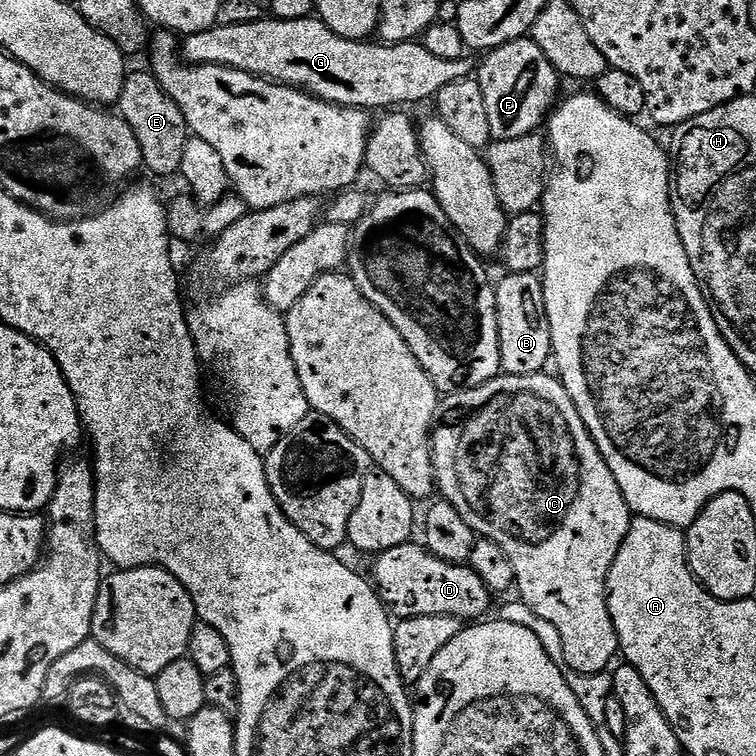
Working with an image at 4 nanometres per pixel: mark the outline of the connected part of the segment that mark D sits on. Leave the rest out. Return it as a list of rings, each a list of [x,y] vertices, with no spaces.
[[[409,542],[394,546],[394,550],[386,550],[375,557],[376,565],[372,568],[371,583],[384,607],[397,621],[415,616],[429,616],[430,614],[446,614],[457,616],[462,622],[476,622],[487,617],[488,599],[490,593],[488,588],[478,578],[478,574],[468,564],[451,564],[442,558],[438,558],[433,552],[429,552],[420,542]]]

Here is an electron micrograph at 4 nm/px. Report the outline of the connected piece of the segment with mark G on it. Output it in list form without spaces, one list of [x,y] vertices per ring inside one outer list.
[[[265,18],[258,22],[243,24],[242,26],[222,26],[217,24],[214,28],[207,28],[201,32],[185,35],[182,40],[182,55],[185,61],[190,64],[217,64],[218,66],[226,66],[234,70],[242,70],[246,74],[254,74],[264,80],[271,80],[274,84],[286,84],[290,88],[298,88],[302,92],[308,92],[311,96],[316,96],[319,100],[325,100],[331,104],[339,104],[342,108],[363,108],[365,110],[373,110],[372,108],[396,110],[401,106],[408,106],[404,104],[420,104],[423,100],[431,101],[438,94],[438,90],[442,90],[448,83],[467,80],[474,72],[474,64],[471,64],[471,59],[451,60],[450,58],[438,58],[436,55],[430,54],[430,50],[426,50],[426,46],[422,42],[409,42],[406,44],[372,43],[368,40],[347,40],[342,38],[338,34],[334,34],[334,30],[330,30],[330,26],[326,26],[323,20],[319,18],[295,20],[294,22]]]

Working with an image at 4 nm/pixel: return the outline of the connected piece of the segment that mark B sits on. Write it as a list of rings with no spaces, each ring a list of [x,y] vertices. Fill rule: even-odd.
[[[508,272],[505,277],[501,284],[495,285],[500,370],[505,376],[534,376],[542,372],[546,361],[553,359],[550,322],[544,301],[544,282],[534,272]]]

